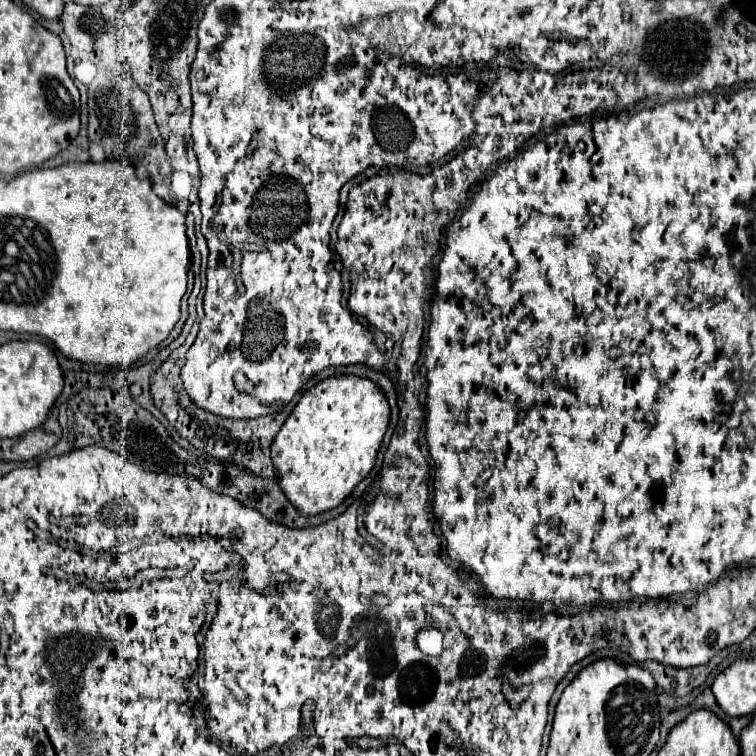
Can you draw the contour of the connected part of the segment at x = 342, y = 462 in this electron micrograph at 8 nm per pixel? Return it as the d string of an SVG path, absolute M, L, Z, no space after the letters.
M327 377L305 391L271 445L271 459L285 497L303 515L337 507L373 469L387 425L387 397L365 377Z

